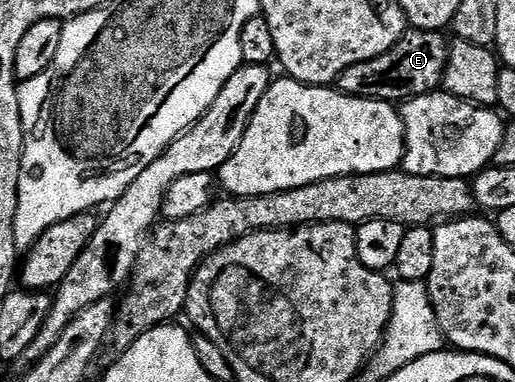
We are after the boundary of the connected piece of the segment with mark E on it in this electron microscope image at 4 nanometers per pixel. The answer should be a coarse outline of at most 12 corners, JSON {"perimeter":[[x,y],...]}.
{"perimeter":[[409,27],[370,62],[342,73],[339,91],[413,100],[444,82],[443,31]]}

